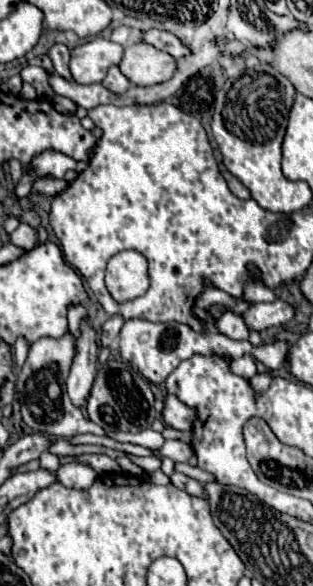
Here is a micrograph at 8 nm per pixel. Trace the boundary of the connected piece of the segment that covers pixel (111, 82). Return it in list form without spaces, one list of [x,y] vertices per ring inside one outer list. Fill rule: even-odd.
[[[111,67],[109,73],[107,73],[107,77],[101,81],[101,85],[107,87],[109,91],[121,95],[123,91],[127,91],[127,87],[131,85],[131,81],[129,81],[121,71],[119,71],[119,67]]]

